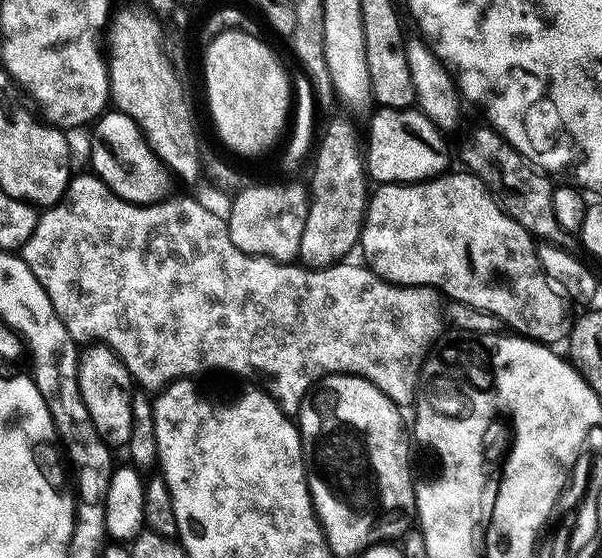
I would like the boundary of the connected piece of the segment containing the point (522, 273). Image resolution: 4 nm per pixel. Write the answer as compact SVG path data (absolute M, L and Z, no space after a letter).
M451 171L449 174L436 176L432 180L417 184L384 184L375 187L375 192L373 189L372 195L368 200L366 219L363 223L360 237L360 249L362 248L362 252L366 255L367 260L365 260L365 263L368 265L370 271L376 273L381 280L389 280L391 284L397 284L399 286L432 288L442 294L447 292L452 299L459 300L459 305L466 308L479 308L485 312L496 314L496 318L500 318L503 325L515 333L536 340L539 344L558 346L561 340L563 343L569 337L572 315L570 316L569 310L566 309L567 301L564 299L563 293L555 285L551 284L545 270L542 268L542 263L538 261L535 237L531 236L529 232L526 232L524 226L520 226L518 220L512 219L507 212L503 212L502 205L496 199L495 193L493 196L486 189L487 185L483 181L479 180L477 176L471 174L469 171L461 171Z

